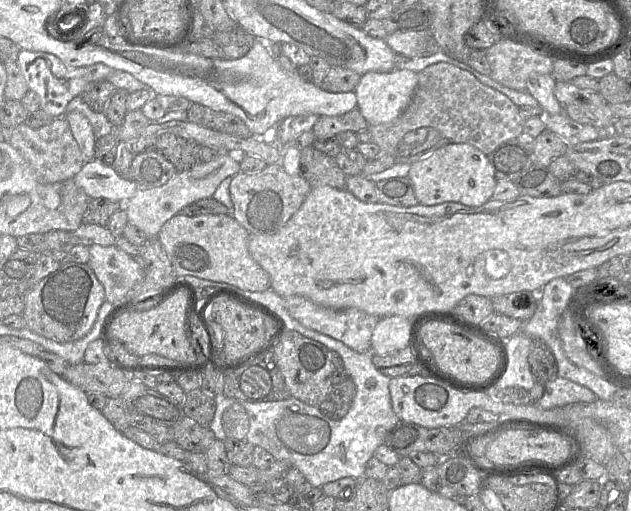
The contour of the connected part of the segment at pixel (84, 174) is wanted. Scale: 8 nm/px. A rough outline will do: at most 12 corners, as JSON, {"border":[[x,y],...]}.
{"border":[[87,160],[73,180],[91,199],[126,203],[139,189],[112,165]]}

